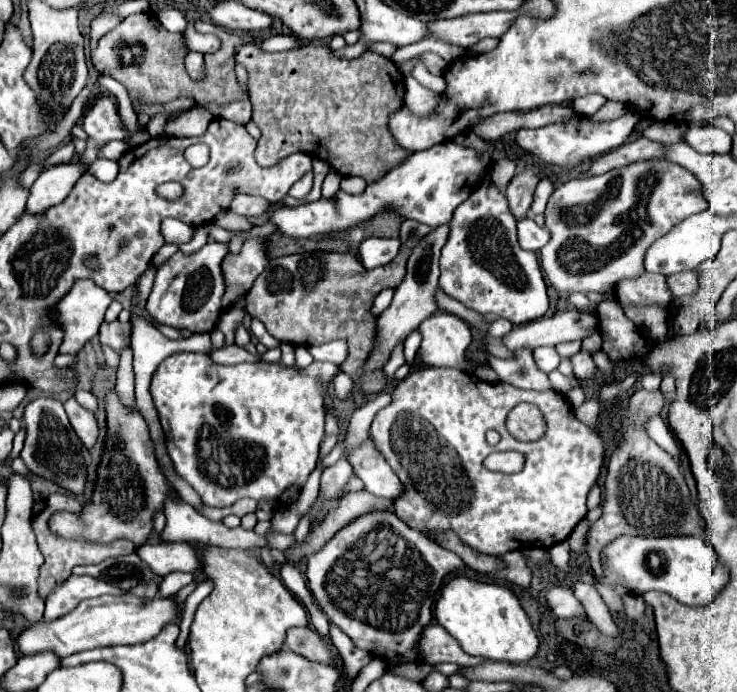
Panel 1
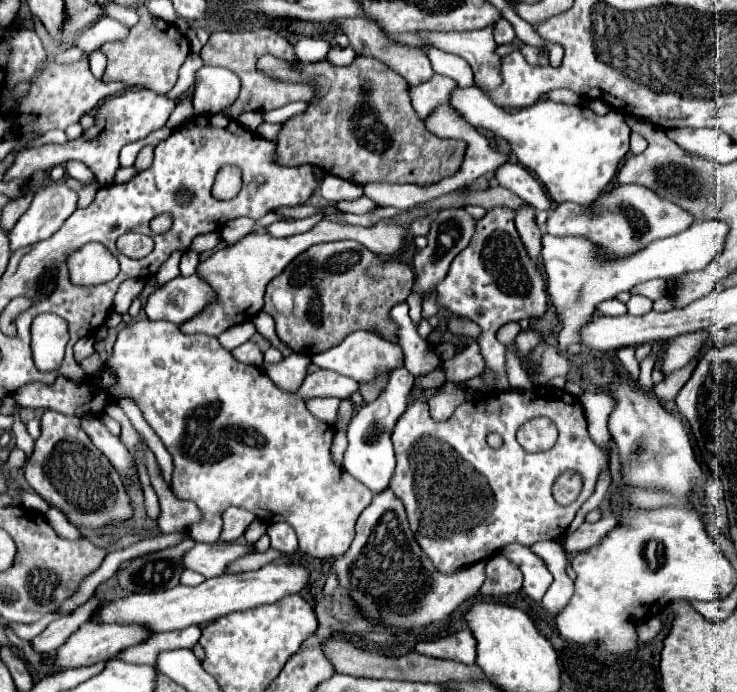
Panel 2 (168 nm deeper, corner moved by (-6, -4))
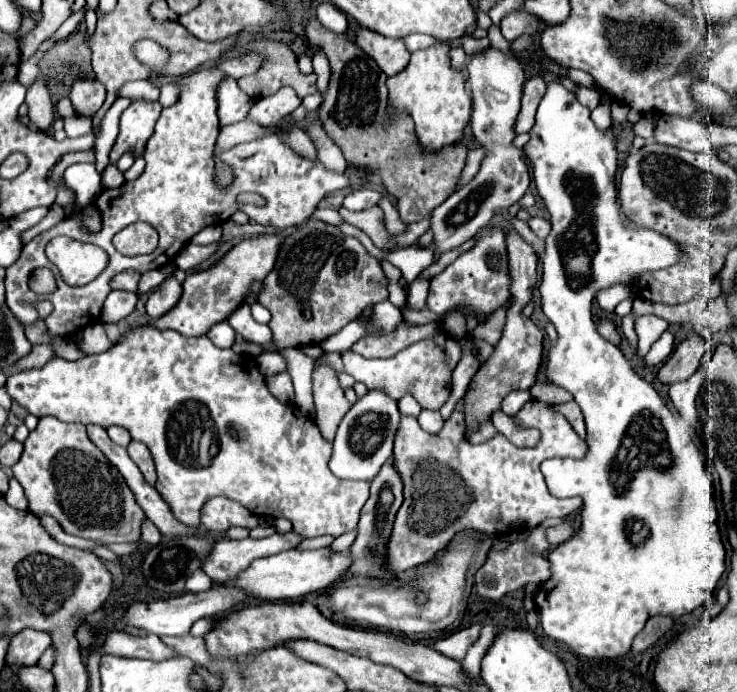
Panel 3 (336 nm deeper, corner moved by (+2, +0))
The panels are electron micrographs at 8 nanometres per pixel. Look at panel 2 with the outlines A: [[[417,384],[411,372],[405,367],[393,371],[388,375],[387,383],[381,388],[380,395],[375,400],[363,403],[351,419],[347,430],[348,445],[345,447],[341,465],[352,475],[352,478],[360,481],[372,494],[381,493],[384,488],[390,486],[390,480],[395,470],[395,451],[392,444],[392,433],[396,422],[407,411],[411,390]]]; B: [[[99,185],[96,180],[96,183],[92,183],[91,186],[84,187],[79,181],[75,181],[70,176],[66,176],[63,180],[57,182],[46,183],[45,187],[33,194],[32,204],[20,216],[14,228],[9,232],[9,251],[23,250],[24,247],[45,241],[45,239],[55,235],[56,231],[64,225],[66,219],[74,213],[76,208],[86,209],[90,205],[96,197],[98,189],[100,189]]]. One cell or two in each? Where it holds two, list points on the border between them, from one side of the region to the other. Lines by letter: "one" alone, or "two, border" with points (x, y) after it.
A: one
B: two, border (64, 179), (64, 183), (77, 195), (76, 207)

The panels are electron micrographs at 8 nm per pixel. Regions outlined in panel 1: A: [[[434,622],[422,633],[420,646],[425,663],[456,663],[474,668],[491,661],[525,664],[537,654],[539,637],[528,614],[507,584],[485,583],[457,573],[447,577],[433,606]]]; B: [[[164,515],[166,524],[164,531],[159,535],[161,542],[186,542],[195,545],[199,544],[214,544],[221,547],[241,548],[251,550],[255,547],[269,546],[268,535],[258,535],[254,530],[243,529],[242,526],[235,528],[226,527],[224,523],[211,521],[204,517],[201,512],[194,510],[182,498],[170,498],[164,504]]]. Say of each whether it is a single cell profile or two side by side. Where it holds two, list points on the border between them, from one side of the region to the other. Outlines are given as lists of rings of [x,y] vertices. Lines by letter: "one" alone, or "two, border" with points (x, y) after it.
A: two, border (433, 622), (441, 625), (468, 653), (484, 656), (489, 659)
B: one

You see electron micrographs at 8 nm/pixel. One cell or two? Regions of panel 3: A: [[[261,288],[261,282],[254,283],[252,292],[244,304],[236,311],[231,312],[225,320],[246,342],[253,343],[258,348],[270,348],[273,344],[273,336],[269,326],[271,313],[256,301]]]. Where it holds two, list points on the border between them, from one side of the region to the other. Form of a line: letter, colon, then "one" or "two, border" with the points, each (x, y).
A: two, border (255, 300), (251, 305), (252, 317), (258, 322), (268, 324)

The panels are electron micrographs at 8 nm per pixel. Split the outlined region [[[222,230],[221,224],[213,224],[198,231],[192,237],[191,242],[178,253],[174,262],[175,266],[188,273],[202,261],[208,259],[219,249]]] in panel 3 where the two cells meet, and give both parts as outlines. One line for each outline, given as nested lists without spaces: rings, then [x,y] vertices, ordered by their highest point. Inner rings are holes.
[[[213,224],[209,227],[204,227],[194,235],[191,242],[195,245],[208,245],[216,242],[221,242],[222,239],[222,226],[221,224]]]
[[[189,242],[184,246],[178,256],[175,258],[175,266],[189,272],[191,269],[196,268],[202,261],[208,259],[219,249],[219,242],[208,245],[195,245]]]

